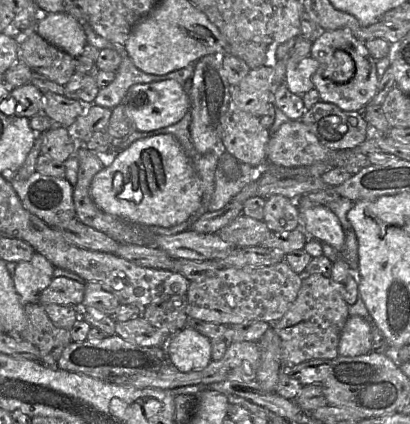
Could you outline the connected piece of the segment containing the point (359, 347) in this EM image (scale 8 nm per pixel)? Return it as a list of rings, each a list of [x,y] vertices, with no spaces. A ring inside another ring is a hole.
[[[350,315],[340,335],[339,355],[359,356],[371,352],[370,324],[361,316]]]

